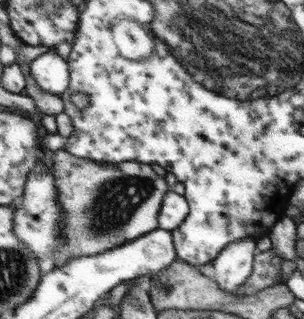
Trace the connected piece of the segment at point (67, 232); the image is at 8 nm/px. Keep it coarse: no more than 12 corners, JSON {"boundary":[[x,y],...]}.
{"boundary":[[59,149],[53,265],[157,230],[167,184],[149,164]]}

